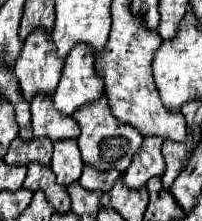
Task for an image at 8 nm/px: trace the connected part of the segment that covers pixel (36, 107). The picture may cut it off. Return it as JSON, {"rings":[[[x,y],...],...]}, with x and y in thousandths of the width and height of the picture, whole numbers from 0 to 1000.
{"rings":[[[173,439],[173,457],[153,457],[153,566],[173,620],[233,620],[252,638],[391,620],[391,575],[361,529],[292,520],[243,439]]]}

